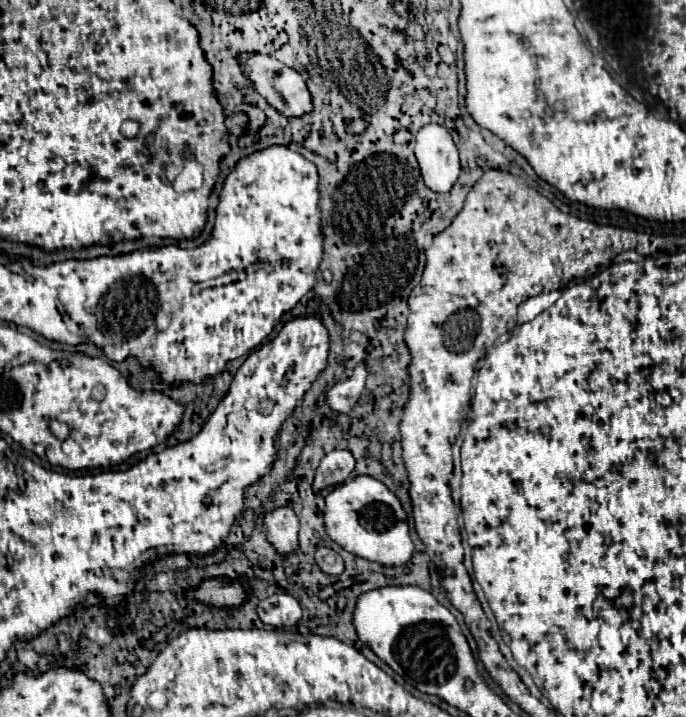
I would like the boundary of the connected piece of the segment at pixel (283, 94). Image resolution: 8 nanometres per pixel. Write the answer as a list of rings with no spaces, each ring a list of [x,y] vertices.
[[[248,54],[246,62],[244,62],[244,70],[248,72],[250,80],[254,82],[254,88],[258,90],[258,94],[264,96],[268,100],[268,104],[282,116],[298,118],[298,116],[304,116],[306,112],[310,112],[310,108],[314,108],[314,100],[310,96],[310,90],[306,88],[306,78],[300,72],[294,72],[294,68],[290,68],[270,56]]]

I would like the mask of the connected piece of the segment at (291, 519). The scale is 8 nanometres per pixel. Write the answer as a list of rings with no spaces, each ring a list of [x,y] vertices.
[[[288,506],[274,508],[264,516],[264,530],[268,542],[274,546],[274,550],[288,558],[298,548],[298,532],[300,532],[300,520],[298,514],[292,512]]]

